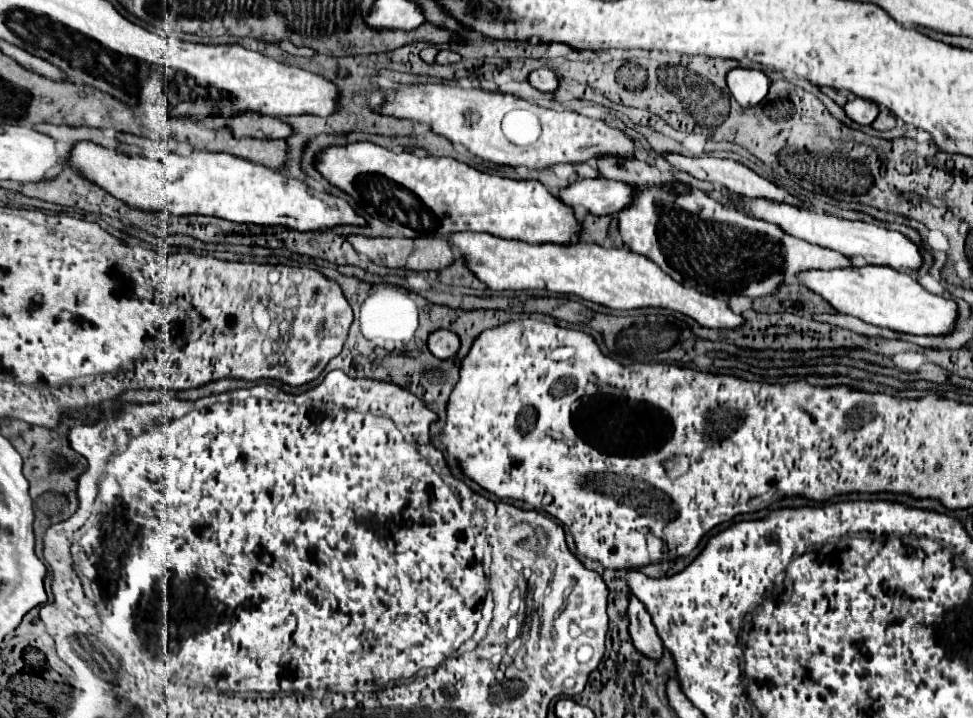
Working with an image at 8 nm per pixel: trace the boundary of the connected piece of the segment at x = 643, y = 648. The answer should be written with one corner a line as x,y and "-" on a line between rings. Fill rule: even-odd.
630,596
628,618
630,618
630,636
634,642
634,648
646,658
658,660
662,656
662,640
656,634
650,614
634,596

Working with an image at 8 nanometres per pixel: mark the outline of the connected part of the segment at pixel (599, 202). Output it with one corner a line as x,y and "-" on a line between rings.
606,178
576,180
558,192
558,200
570,208
584,208
594,216
606,216
616,214
626,204
630,204
632,188

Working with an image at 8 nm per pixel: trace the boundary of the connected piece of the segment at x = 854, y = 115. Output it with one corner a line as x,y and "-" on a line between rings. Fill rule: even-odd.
858,96
850,98
850,100
846,102
844,110
846,110
848,118
852,118
852,120
858,122
858,124
872,124
874,118
876,118
878,112
880,112
880,108
878,108
876,104
872,104
872,102
866,100
866,98
858,98

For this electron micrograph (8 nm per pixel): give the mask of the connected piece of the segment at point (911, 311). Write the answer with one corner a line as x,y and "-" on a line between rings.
850,266
834,270
802,270
798,282
822,296
836,312
856,316
864,322
908,334
946,334
956,318
952,298
936,296
924,290
912,276
888,266

